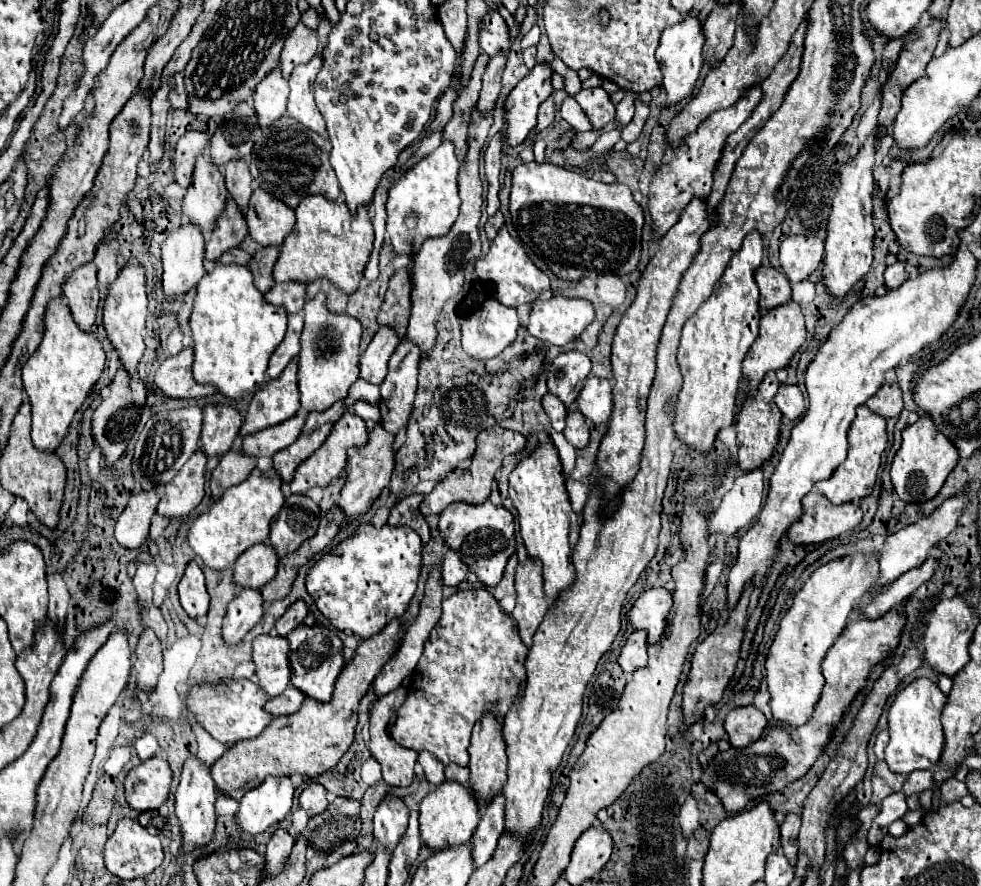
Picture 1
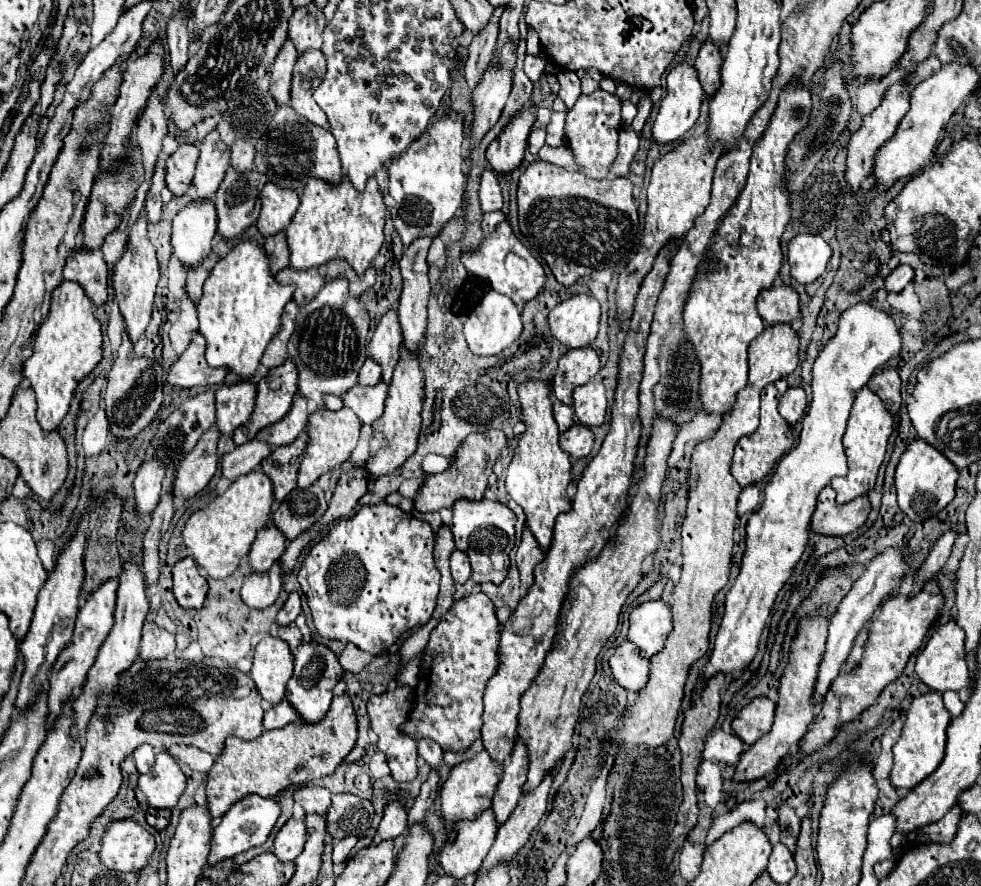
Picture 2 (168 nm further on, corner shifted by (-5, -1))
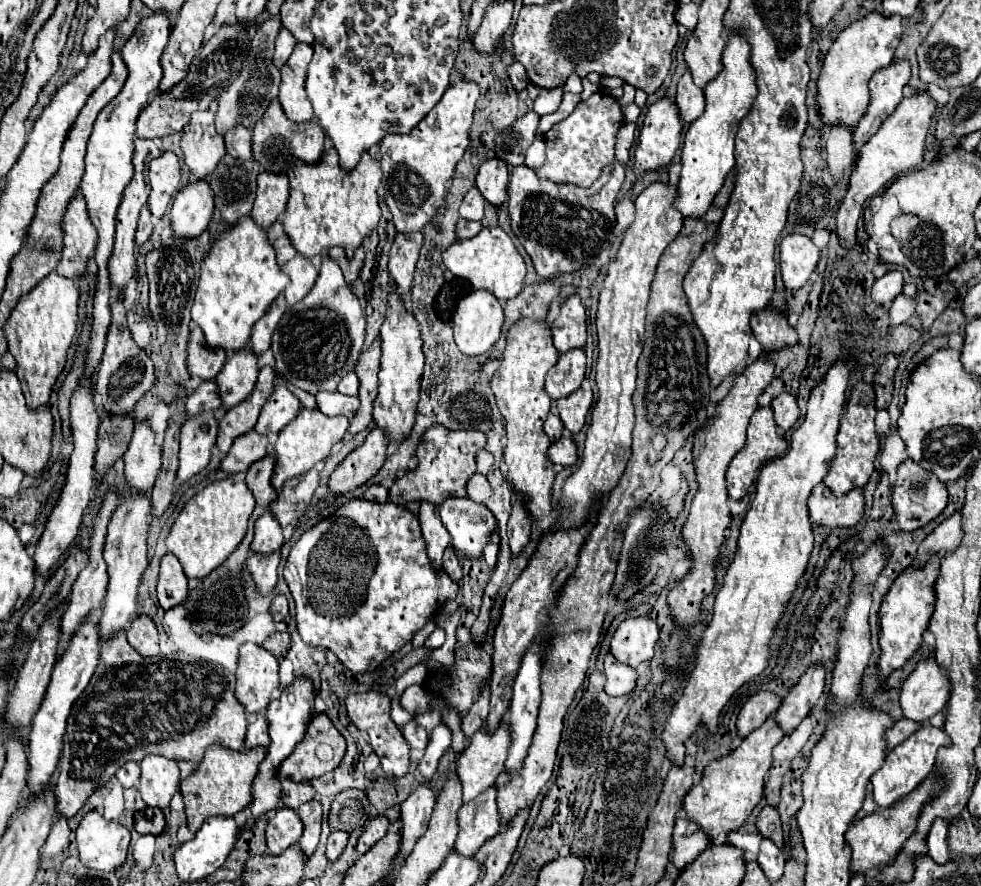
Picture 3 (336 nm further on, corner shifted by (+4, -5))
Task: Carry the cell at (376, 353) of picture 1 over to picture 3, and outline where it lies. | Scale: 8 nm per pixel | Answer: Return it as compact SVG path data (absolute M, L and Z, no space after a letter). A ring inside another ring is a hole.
M350 370L342 382L338 384L338 392L348 394L348 396L358 396L358 376L354 374L354 370Z

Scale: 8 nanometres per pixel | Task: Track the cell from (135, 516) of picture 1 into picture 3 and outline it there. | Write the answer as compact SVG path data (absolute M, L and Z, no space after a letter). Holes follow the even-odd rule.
M140 422L140 424L134 424L134 434L132 434L132 442L124 454L124 462L126 462L126 468L124 468L124 476L126 476L126 484L134 490L134 492L140 492L140 494L148 494L158 478L158 472L160 472L160 446L156 444L156 434L152 432L152 428L146 424L146 422Z

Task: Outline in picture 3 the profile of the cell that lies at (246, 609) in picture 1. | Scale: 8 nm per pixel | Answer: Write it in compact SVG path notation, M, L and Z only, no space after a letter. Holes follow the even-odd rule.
M280 552L272 554L250 554L246 560L248 572L252 574L256 590L264 596L270 594L276 586L278 580L278 562L280 562Z

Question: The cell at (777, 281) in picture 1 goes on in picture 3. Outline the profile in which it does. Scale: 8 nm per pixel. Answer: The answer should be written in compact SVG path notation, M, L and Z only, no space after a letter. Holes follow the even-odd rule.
M762 308L754 312L750 318L750 326L766 352L774 352L798 342L796 330L788 324L784 312L776 308Z

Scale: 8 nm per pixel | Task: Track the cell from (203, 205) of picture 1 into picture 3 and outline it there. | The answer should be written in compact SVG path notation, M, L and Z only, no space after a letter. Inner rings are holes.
M210 110L192 114L192 120L184 128L180 146L192 178L206 180L226 154L224 138L216 132L214 114Z

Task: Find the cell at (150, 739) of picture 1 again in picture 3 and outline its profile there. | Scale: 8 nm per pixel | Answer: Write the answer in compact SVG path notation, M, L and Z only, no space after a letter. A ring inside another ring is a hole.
M130 760L130 762L124 762L124 764L120 766L116 778L120 780L120 784L122 784L124 788L136 786L138 780L140 780L140 766L138 766L138 762L132 762L132 760Z

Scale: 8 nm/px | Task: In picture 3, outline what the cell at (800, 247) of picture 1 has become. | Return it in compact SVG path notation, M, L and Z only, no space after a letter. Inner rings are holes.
M790 234L780 244L780 270L788 290L802 288L820 260L820 248L802 234Z

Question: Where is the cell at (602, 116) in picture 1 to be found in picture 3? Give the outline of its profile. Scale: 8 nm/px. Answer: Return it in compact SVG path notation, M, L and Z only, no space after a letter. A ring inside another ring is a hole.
M604 92L592 94L588 100L582 100L576 106L574 114L554 124L550 132L544 134L546 162L536 170L536 174L552 182L566 182L566 184L590 188L600 178L604 166L614 162L616 132L622 124L624 124L624 116L618 100Z

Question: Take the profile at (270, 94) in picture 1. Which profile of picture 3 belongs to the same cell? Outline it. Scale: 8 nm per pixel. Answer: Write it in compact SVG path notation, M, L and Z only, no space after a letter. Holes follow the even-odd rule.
M282 28L280 34L278 34L278 38L276 38L276 50L274 50L272 62L274 62L278 68L282 68L282 64L288 62L288 58L290 58L290 54L292 54L294 46L296 46L294 36L292 36L286 28Z

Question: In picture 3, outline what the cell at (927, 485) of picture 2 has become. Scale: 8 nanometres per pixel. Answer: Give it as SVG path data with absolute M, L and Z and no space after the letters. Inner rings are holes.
M910 458L898 466L896 482L892 484L892 508L894 508L900 530L912 532L912 530L922 528L924 524L934 520L944 510L946 502L948 502L946 484L938 482L938 478L934 478L934 474L926 474L926 470L922 470L922 466L918 466Z

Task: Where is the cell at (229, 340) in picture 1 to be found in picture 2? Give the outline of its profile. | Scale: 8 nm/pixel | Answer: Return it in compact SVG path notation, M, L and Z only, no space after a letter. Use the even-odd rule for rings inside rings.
M241 240L237 246L233 246L231 252L225 258L221 258L211 270L209 278L203 284L203 296L197 304L199 332L207 340L205 356L209 366L227 366L239 378L253 378L259 366L259 358L263 356L263 350L267 348L269 340L279 332L281 314L285 304L291 300L293 290L295 290L293 284L283 286L275 280L275 276L269 270L269 258L257 240Z

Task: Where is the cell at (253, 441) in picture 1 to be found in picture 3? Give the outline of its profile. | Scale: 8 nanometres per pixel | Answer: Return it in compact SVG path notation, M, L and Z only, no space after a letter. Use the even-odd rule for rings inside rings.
M278 380L274 394L270 396L270 402L266 402L266 406L262 408L254 430L262 436L274 438L290 420L294 420L298 412L300 412L300 400L286 388L284 382Z

